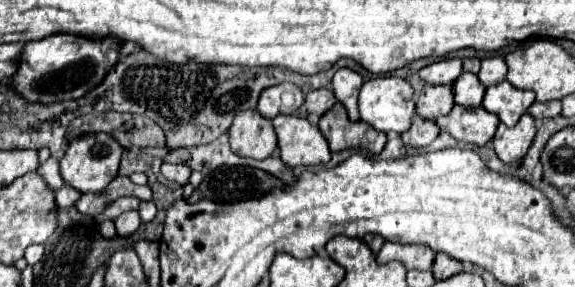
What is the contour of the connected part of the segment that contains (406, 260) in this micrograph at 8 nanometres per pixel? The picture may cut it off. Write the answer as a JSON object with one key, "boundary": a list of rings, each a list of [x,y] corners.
{"boundary":[[[386,242],[382,250],[378,252],[376,260],[380,264],[398,260],[402,262],[408,270],[418,268],[418,270],[430,270],[434,262],[434,252],[426,246],[416,246],[416,244],[390,244]]]}

